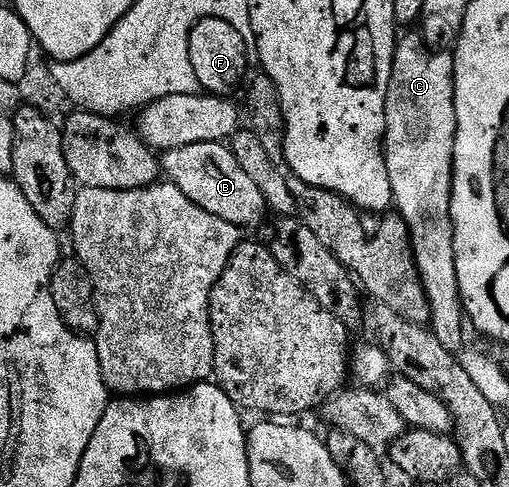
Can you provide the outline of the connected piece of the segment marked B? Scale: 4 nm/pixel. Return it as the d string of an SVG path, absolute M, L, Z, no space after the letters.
M196 142L192 146L176 146L161 153L160 172L169 183L176 185L184 198L196 202L200 210L208 210L208 214L216 214L216 218L234 224L240 230L246 230L249 224L258 224L268 216L264 194L260 194L256 182L252 182L252 177L244 170L244 166L240 166L236 154L232 154L232 150L225 143Z

